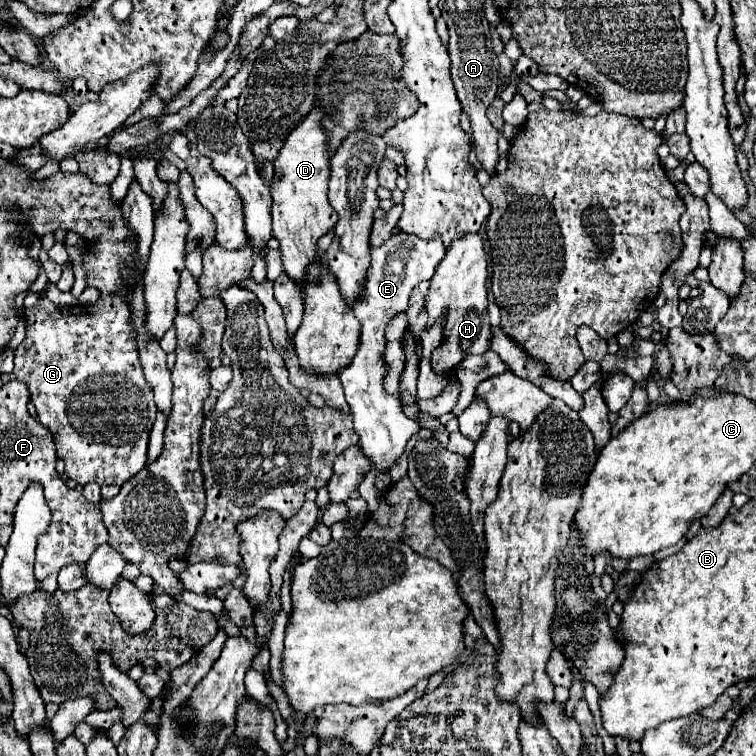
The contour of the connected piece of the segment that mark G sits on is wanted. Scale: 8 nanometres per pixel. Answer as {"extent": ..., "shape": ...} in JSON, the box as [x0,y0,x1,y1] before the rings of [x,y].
{"extent":[13,294,157,486],"shape":[[[105,294],[105,296],[99,296],[99,300],[95,304],[87,304],[87,306],[77,304],[77,306],[61,308],[61,306],[55,306],[53,302],[49,302],[47,298],[43,298],[33,308],[25,310],[27,336],[15,350],[13,374],[19,380],[25,380],[25,384],[29,384],[31,400],[33,400],[33,406],[37,410],[37,416],[41,420],[41,424],[45,424],[53,432],[55,444],[57,444],[57,456],[65,462],[65,474],[71,480],[75,480],[77,484],[97,482],[97,484],[117,484],[117,486],[121,486],[127,480],[131,480],[139,470],[145,468],[145,448],[147,448],[151,426],[153,426],[155,416],[157,416],[157,406],[153,402],[151,386],[147,384],[147,380],[143,376],[143,366],[141,366],[141,360],[139,360],[139,352],[137,352],[137,334],[135,334],[135,328],[131,324],[129,302],[131,302],[131,298],[127,294]]]}

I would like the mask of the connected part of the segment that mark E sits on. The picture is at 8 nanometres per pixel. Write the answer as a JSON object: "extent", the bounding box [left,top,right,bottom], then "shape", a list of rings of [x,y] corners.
{"extent":[341,234,445,472],"shape":[[[395,234],[377,250],[371,250],[371,268],[365,282],[365,296],[353,306],[353,314],[361,322],[361,338],[359,350],[353,358],[353,364],[341,372],[341,382],[345,388],[347,404],[351,406],[355,432],[359,434],[359,446],[365,452],[371,468],[377,472],[389,472],[397,460],[403,456],[405,446],[413,434],[419,432],[419,422],[409,420],[403,410],[399,396],[389,396],[383,388],[383,378],[387,374],[387,366],[383,362],[385,354],[385,326],[389,320],[405,312],[411,290],[421,280],[431,280],[437,264],[445,256],[445,246],[441,238],[421,240],[417,236]]]}

